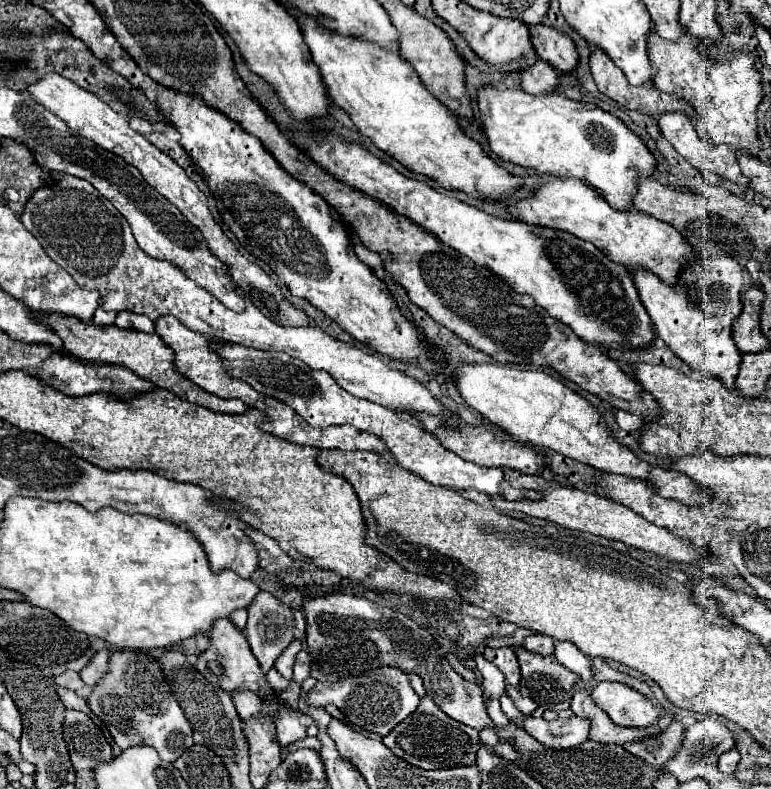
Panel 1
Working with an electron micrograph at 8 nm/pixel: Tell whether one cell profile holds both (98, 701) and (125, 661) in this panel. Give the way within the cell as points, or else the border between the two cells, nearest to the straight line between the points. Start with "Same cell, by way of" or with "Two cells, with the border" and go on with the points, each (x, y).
Same cell, by way of (112, 682)

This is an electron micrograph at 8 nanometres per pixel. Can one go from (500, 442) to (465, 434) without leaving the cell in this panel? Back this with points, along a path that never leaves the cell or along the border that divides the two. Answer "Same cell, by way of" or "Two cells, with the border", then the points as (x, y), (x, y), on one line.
Same cell, by way of (488, 452)

